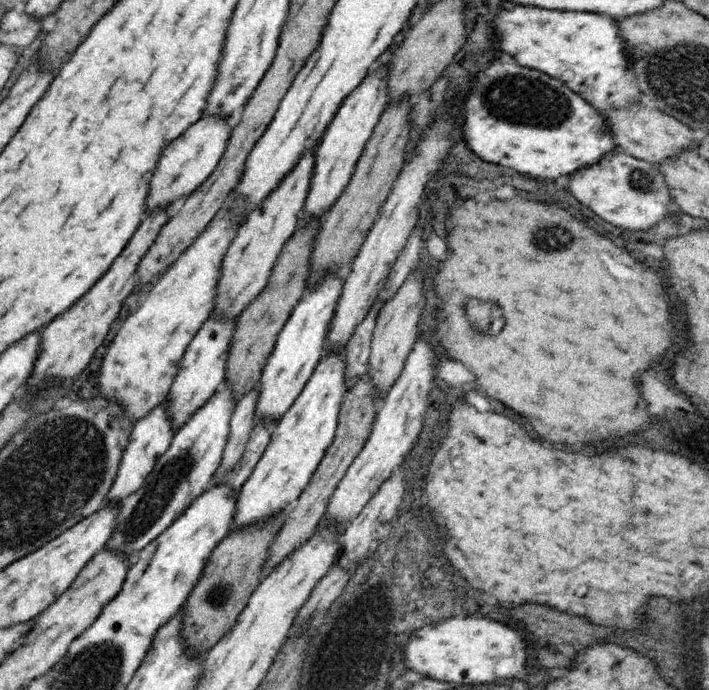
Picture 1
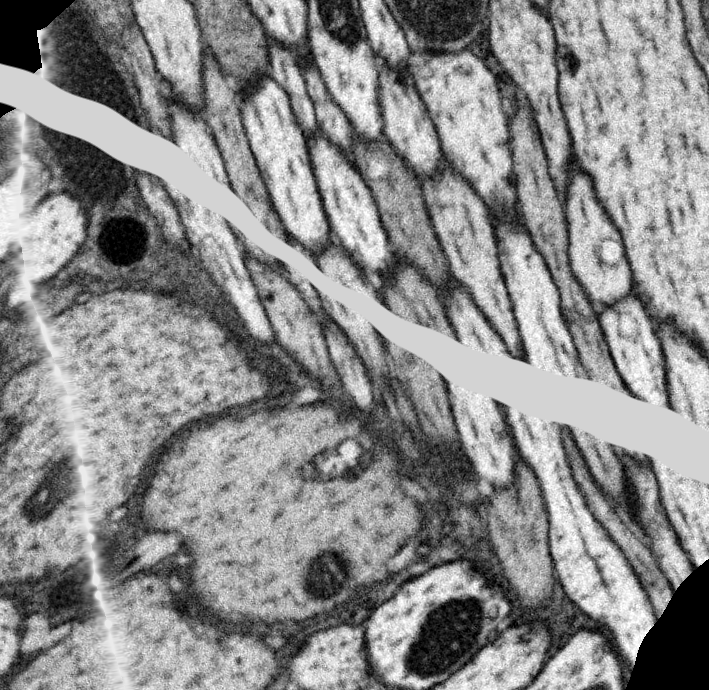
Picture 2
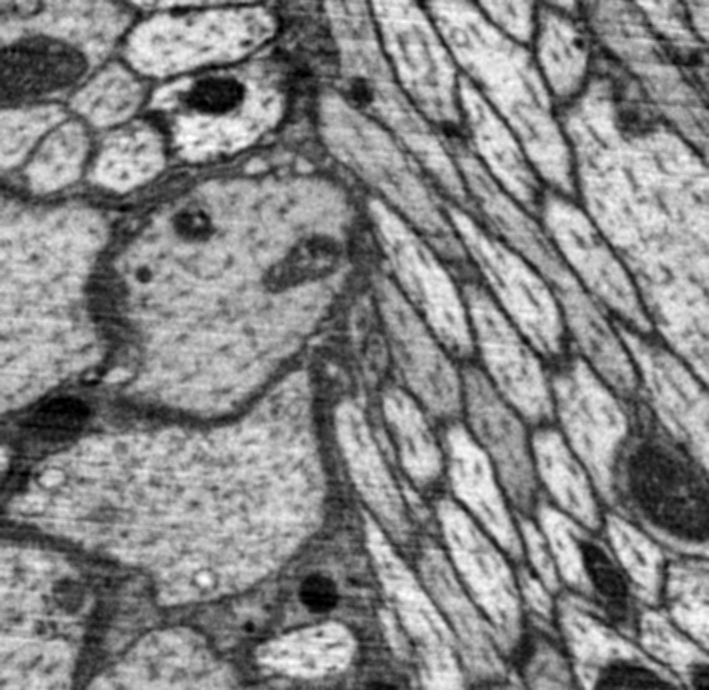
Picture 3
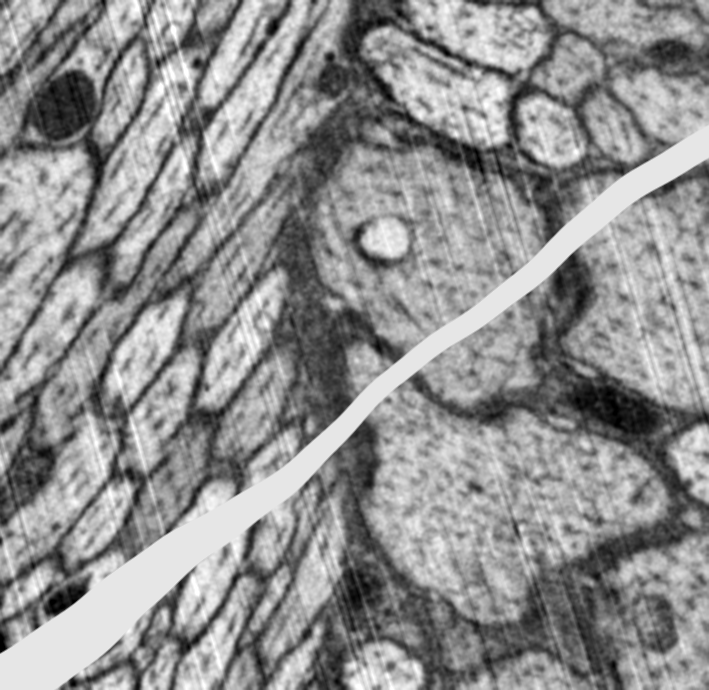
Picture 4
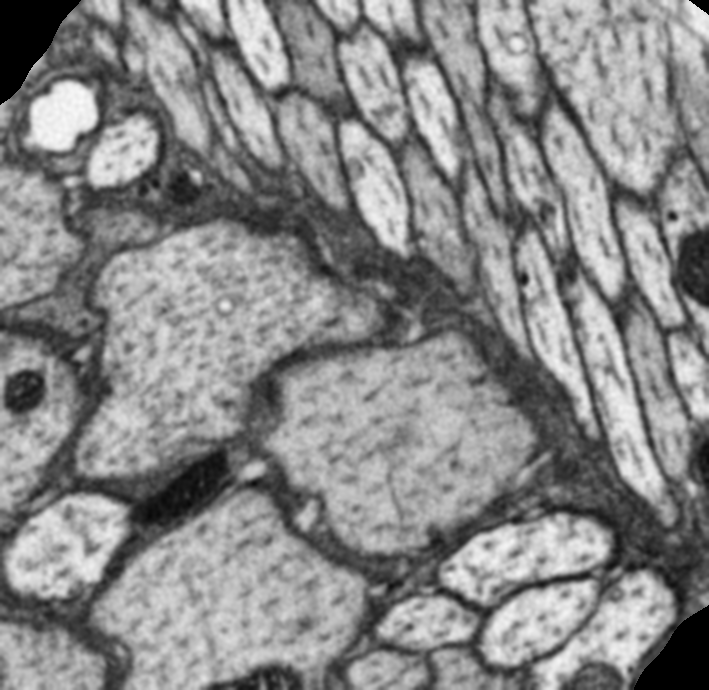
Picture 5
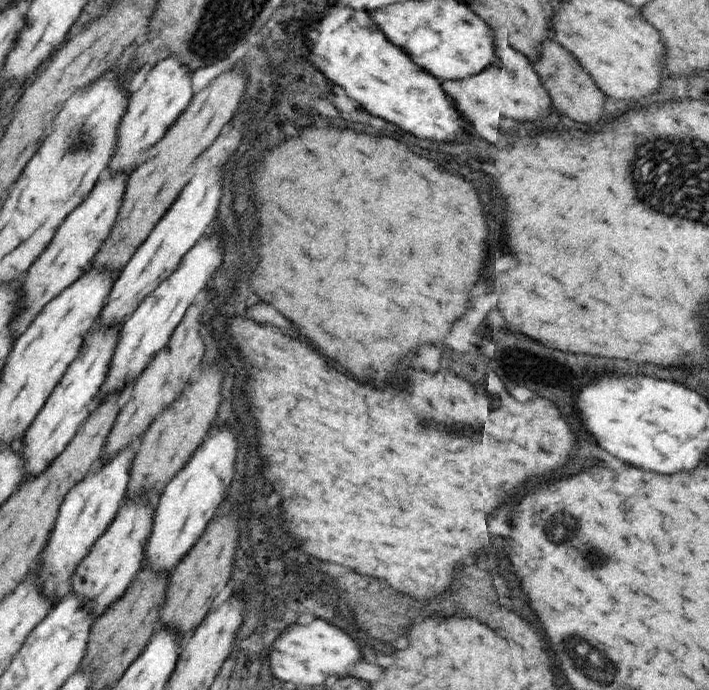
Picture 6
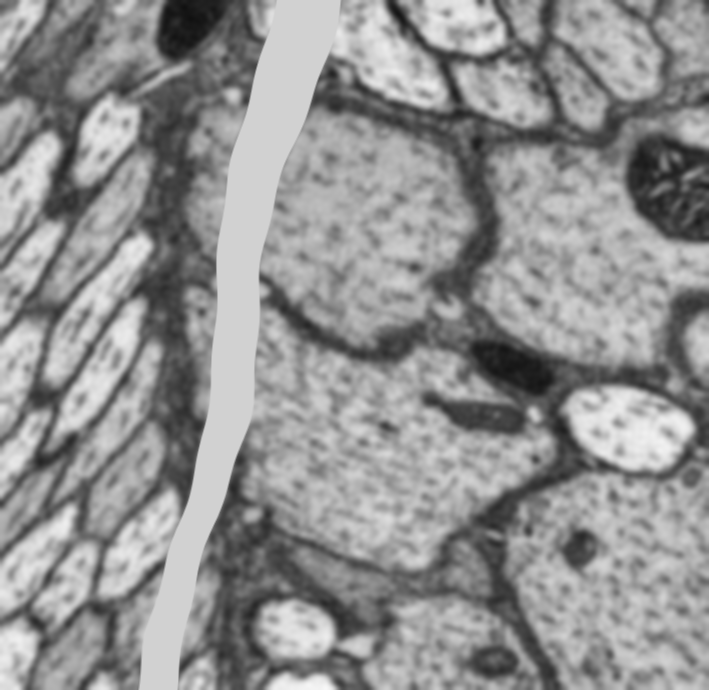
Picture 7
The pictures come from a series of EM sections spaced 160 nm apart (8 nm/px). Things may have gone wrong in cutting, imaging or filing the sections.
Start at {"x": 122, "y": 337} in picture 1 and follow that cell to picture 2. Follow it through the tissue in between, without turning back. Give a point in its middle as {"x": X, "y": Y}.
{"x": 461, "y": 95}

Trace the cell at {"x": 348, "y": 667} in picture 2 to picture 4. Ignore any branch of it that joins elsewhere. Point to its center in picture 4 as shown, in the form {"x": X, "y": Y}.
{"x": 550, "y": 131}

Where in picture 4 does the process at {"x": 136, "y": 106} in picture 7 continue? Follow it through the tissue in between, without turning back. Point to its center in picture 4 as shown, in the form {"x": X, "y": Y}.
{"x": 174, "y": 13}

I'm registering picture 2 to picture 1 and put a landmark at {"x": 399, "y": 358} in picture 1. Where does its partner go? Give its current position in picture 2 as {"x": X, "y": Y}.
{"x": 311, "y": 376}

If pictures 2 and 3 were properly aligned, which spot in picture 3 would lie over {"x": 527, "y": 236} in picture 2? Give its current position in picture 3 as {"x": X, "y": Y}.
{"x": 516, "y": 257}

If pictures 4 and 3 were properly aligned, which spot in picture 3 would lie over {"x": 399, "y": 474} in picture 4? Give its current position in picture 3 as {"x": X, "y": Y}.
{"x": 317, "y": 464}

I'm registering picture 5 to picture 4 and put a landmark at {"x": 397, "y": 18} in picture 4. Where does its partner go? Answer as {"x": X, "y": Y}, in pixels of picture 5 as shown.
{"x": 573, "y": 580}

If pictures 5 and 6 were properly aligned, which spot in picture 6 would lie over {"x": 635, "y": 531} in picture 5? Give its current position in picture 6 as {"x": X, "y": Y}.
{"x": 329, "y": 26}

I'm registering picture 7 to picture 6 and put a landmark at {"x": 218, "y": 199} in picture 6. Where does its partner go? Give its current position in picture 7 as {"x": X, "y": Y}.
{"x": 194, "y": 178}

